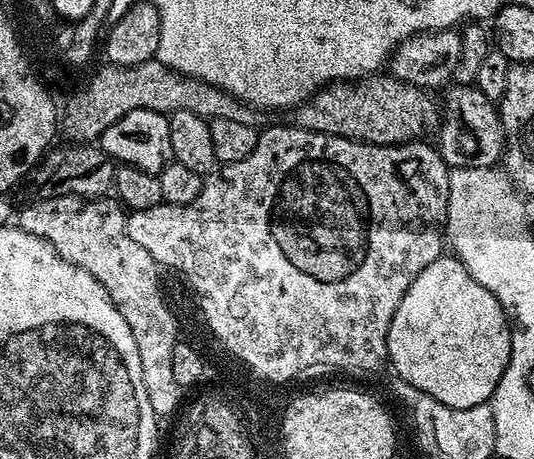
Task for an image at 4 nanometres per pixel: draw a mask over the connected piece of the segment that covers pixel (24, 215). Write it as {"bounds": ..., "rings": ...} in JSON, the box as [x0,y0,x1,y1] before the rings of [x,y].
{"bounds":[16,195,184,417],"rings":[[[53,195],[50,199],[35,198],[35,203],[30,203],[26,208],[19,210],[16,215],[17,226],[23,231],[33,235],[41,235],[72,265],[84,269],[84,273],[92,273],[100,285],[112,297],[112,305],[128,321],[128,329],[132,329],[132,337],[136,337],[136,349],[140,349],[140,369],[144,373],[144,389],[148,389],[148,402],[152,404],[154,414],[159,417],[177,412],[184,403],[184,389],[176,385],[172,373],[172,349],[178,344],[178,321],[175,312],[162,300],[162,287],[158,284],[158,271],[160,265],[137,241],[128,237],[126,228],[127,212],[121,202],[110,197],[100,199],[85,199],[79,195]]]}

